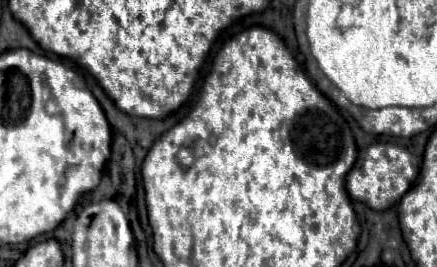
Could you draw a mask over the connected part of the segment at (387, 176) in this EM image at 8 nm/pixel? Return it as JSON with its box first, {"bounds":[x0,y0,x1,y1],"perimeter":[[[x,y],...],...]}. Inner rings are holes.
{"bounds":[346,142,418,210],"perimeter":[[[378,142],[360,150],[356,162],[346,176],[350,198],[364,202],[372,210],[388,210],[390,206],[394,206],[418,177],[418,169],[412,164],[410,155],[405,147],[388,142]]]}

